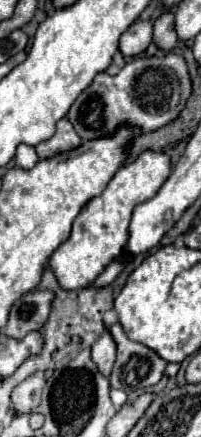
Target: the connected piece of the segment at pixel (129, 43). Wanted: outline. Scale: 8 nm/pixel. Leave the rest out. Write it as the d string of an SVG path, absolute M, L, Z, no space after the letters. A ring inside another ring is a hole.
M138 20L120 36L120 52L124 58L134 58L142 54L150 42L152 42L152 22Z

